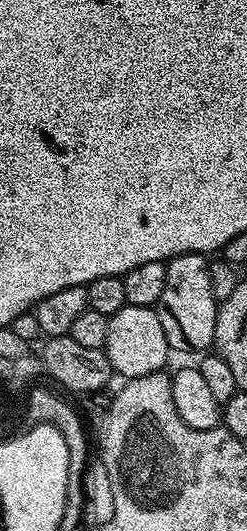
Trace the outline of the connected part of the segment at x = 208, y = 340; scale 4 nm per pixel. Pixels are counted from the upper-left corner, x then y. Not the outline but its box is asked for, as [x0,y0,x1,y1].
[157,253,219,353]

